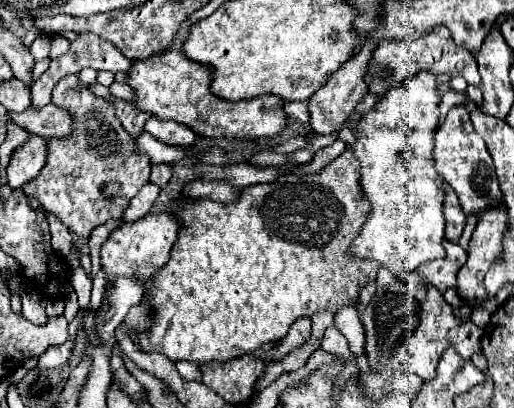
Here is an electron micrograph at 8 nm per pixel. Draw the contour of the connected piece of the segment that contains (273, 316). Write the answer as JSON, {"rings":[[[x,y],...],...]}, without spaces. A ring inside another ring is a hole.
{"rings":[[[345,148],[345,152],[337,160],[333,160],[327,168],[323,168],[319,174],[313,174],[313,176],[281,176],[273,184],[247,186],[247,188],[241,190],[239,200],[233,202],[233,204],[227,204],[227,206],[217,204],[217,202],[207,200],[207,198],[181,200],[177,204],[177,218],[183,222],[183,228],[179,230],[179,238],[171,248],[171,258],[163,268],[159,268],[155,272],[155,276],[149,280],[149,284],[145,284],[147,290],[145,290],[145,296],[143,296],[143,304],[147,304],[147,308],[149,308],[151,326],[137,334],[141,350],[163,354],[171,362],[179,362],[179,360],[189,360],[189,362],[197,362],[197,364],[229,362],[229,360],[235,360],[235,358],[239,358],[247,352],[261,348],[265,342],[285,338],[291,324],[301,316],[311,316],[317,310],[337,312],[339,308],[343,308],[347,304],[357,304],[359,302],[359,290],[365,284],[375,282],[377,272],[381,268],[375,260],[363,260],[363,258],[351,256],[351,250],[349,250],[351,242],[361,232],[365,218],[369,216],[369,200],[365,200],[365,194],[361,192],[359,178],[361,176],[357,176],[357,160],[353,160],[353,152],[349,152],[349,148]]]}

